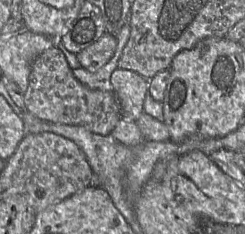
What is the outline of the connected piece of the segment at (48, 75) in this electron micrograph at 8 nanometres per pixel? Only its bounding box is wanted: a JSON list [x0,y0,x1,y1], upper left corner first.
[24,46,121,136]

